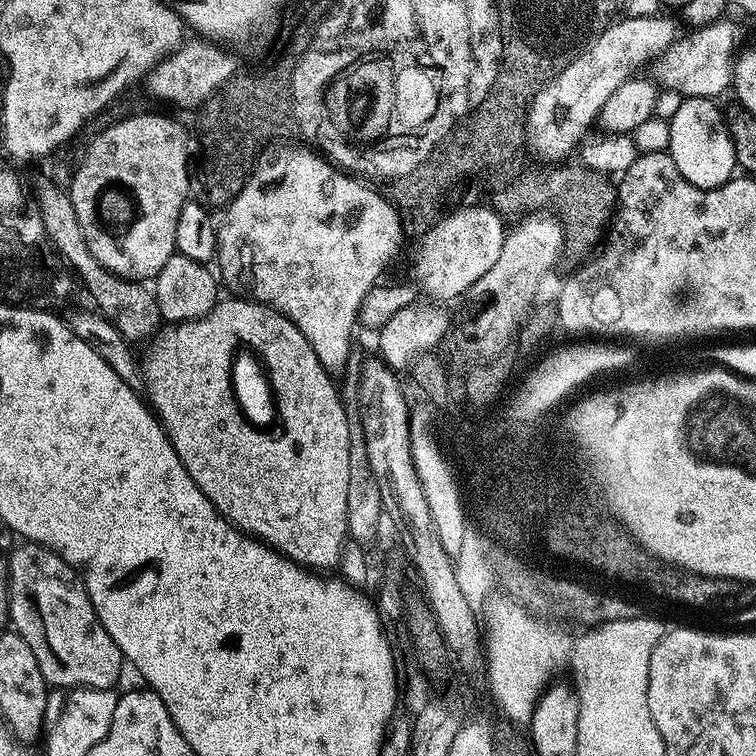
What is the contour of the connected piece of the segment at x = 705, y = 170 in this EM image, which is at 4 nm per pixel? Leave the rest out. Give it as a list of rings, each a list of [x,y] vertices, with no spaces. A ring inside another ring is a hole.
[[[683,97],[678,106],[677,113],[670,119],[668,153],[684,178],[691,185],[699,189],[720,188],[733,177],[733,170],[737,169],[736,146],[727,130],[727,123],[723,111],[715,105],[711,97]]]

